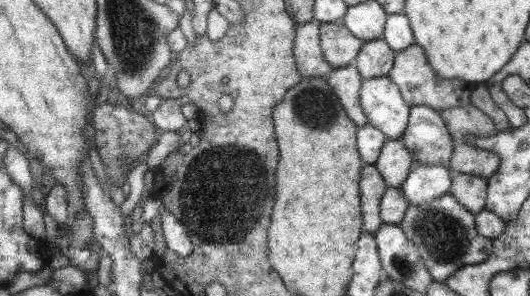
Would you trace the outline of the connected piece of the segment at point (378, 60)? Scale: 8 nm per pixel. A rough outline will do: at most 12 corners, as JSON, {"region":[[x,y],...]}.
{"region":[[385,38],[364,42],[353,63],[365,79],[388,76],[396,51]]}

